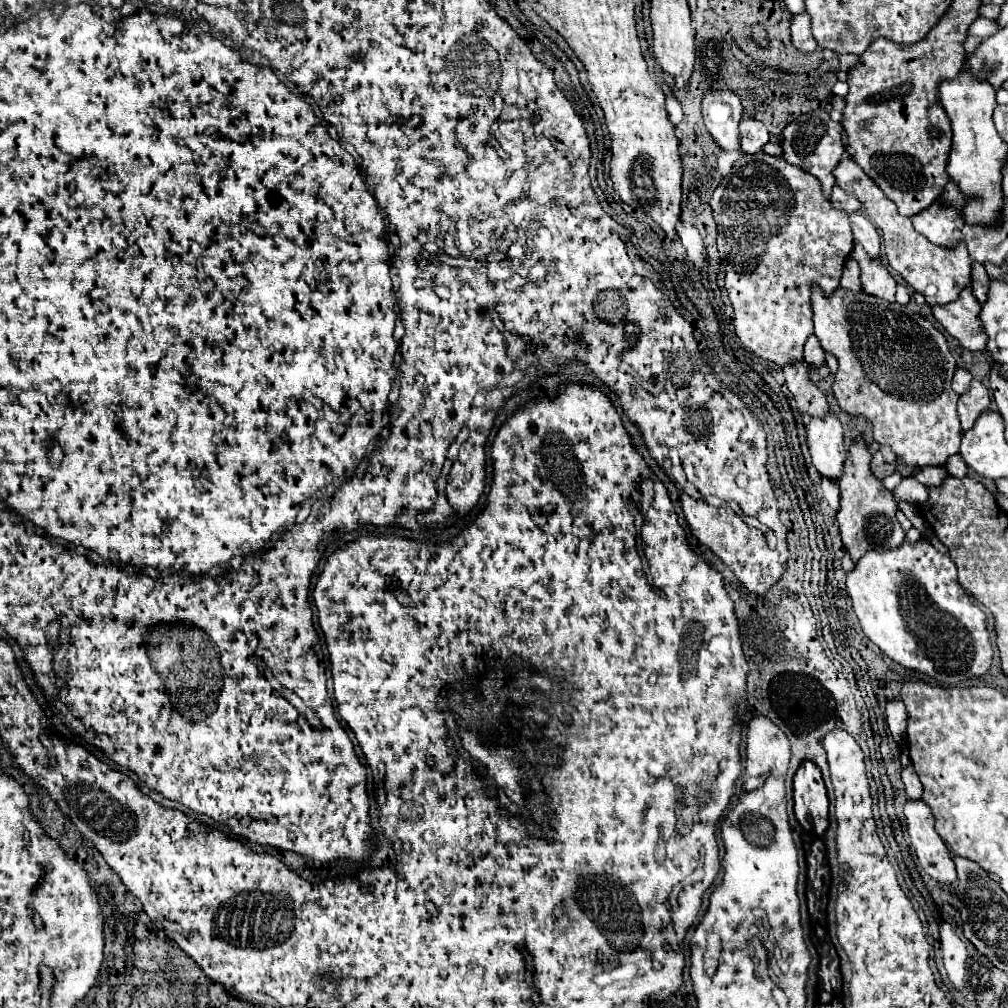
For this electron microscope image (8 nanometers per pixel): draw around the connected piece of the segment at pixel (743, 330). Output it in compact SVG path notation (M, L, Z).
M765 152L743 154L731 166L725 182L715 188L709 204L717 224L717 250L725 264L725 288L735 310L733 324L741 346L779 368L801 362L803 346L813 334L811 288L819 286L825 294L833 294L839 288L843 264L853 248L849 216L831 206L811 174L791 166L783 156L777 158Z

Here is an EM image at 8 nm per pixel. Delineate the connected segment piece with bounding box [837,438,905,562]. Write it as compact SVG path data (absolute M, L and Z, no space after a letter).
M859 438L849 446L849 458L845 462L843 478L839 478L841 510L837 514L837 520L839 520L843 546L847 548L853 562L859 562L859 558L869 550L877 550L877 552L893 550L905 542L905 532L895 518L897 502L893 500L893 492L887 492L883 488L883 482L871 474L869 460L871 454L863 444L863 440Z

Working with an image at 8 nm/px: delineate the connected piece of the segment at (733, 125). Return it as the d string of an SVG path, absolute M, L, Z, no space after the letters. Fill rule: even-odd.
M705 90L701 112L713 140L731 152L739 150L739 120L743 114L741 100L731 90Z

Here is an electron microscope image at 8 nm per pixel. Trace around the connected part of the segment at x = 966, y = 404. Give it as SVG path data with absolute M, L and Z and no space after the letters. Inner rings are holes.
M973 380L971 390L959 398L959 418L963 430L971 430L975 420L989 410L989 404L989 390L979 380Z

